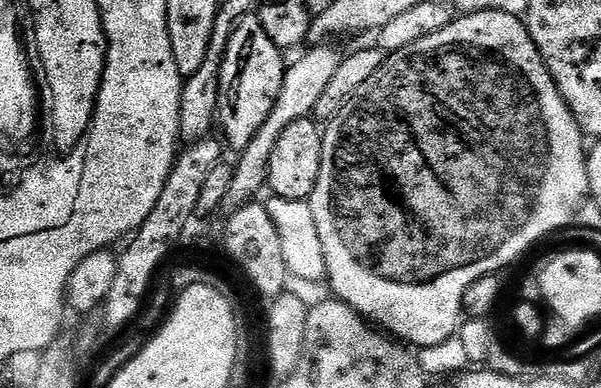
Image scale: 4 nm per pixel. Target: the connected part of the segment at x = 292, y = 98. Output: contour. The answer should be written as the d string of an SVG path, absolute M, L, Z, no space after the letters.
M321 42L310 52L302 51L297 61L290 63L285 70L283 78L283 90L279 90L279 98L263 126L259 126L259 134L247 142L247 146L236 157L237 162L232 165L233 177L231 178L230 188L227 190L224 200L224 207L229 210L241 208L257 198L269 182L269 163L271 162L271 153L275 150L275 142L279 140L279 134L283 132L296 120L306 119L316 109L319 100L319 94L327 88L327 82L335 76L335 70L339 70L343 56L332 48L332 43Z

